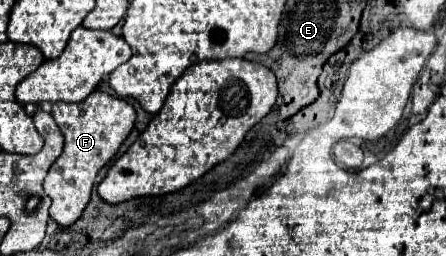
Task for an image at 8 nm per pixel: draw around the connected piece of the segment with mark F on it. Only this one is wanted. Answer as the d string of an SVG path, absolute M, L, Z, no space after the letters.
M94 91L80 103L54 103L52 117L58 123L64 135L64 151L50 167L44 179L44 191L52 199L50 217L60 227L70 227L84 211L90 201L90 193L96 181L98 171L116 155L122 141L134 127L136 111L134 107L120 99L102 91Z

